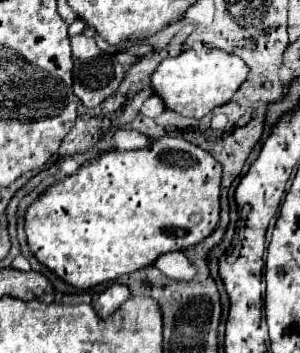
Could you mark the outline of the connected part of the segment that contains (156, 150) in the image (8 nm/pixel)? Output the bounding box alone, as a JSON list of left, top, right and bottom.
[26,137,222,289]

